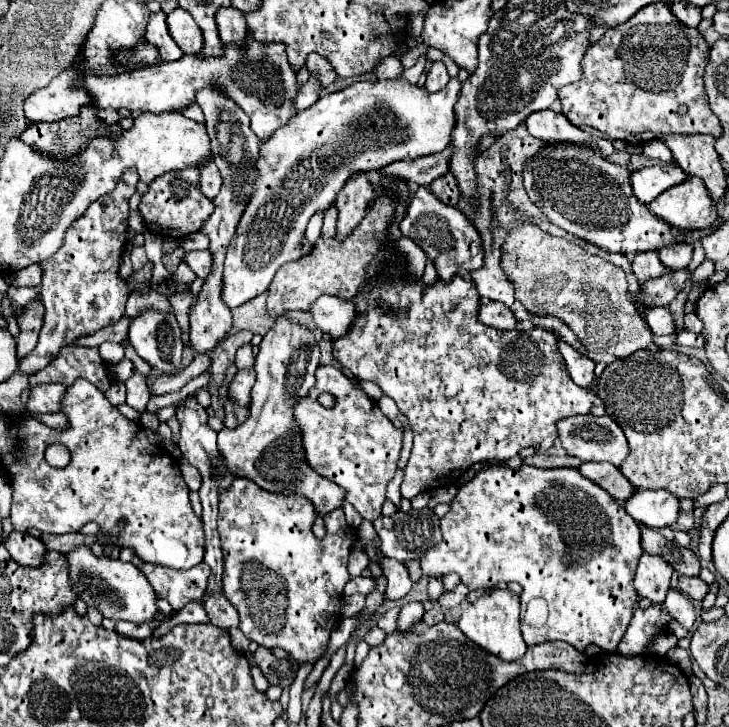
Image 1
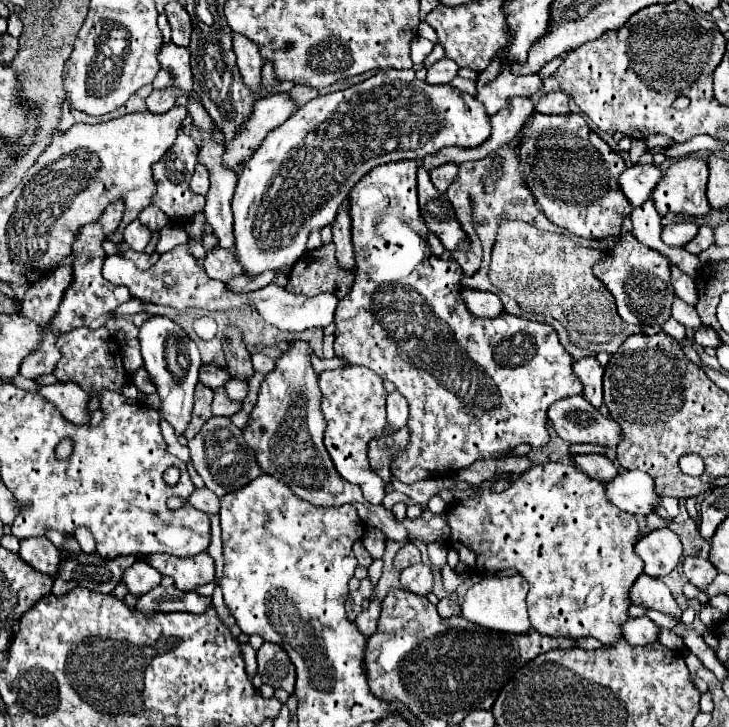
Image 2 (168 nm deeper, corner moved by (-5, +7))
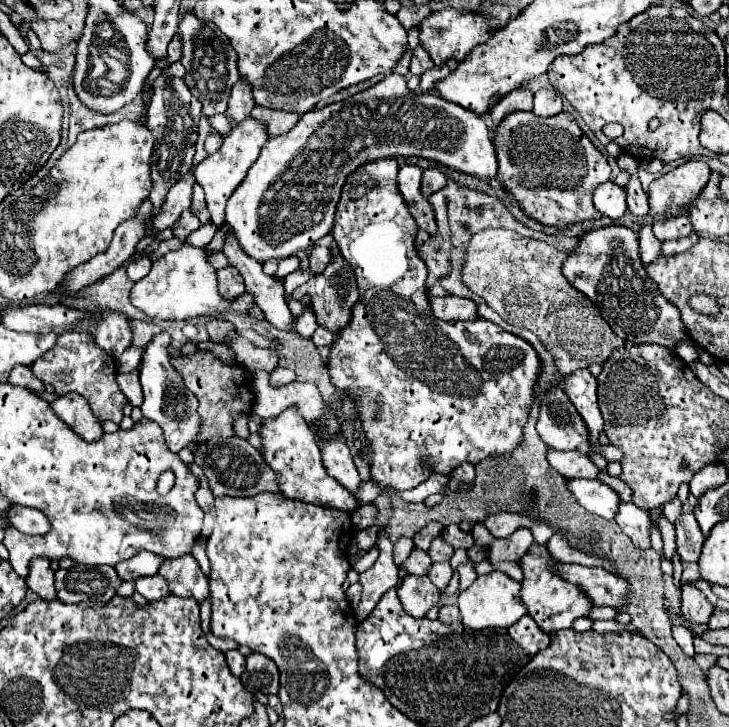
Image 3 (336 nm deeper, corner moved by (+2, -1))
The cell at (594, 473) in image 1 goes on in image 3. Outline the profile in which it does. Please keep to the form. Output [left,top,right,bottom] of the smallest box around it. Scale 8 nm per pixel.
[548,451,600,479]

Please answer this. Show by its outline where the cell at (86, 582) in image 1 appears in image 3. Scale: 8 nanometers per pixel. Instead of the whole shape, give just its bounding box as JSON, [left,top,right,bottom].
[134,575,170,601]

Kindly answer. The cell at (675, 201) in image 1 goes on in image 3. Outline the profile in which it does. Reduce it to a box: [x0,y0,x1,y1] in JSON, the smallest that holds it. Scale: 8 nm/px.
[648,161,710,217]

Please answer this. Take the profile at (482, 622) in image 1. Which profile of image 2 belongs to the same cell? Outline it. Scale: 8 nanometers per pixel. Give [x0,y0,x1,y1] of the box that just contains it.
[463,575,531,633]

